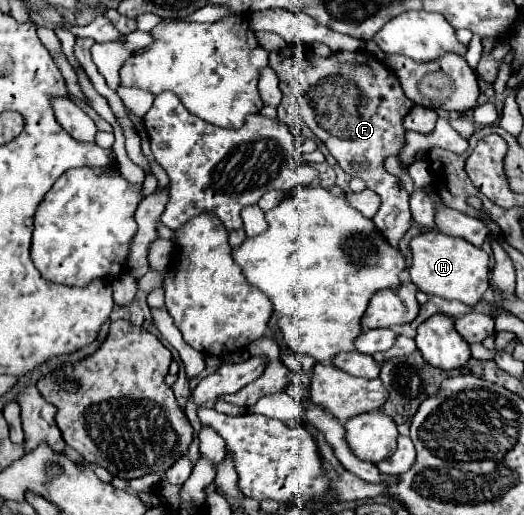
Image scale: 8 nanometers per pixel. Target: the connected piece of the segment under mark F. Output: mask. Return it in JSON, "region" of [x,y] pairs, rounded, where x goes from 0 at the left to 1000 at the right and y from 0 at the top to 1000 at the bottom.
{"region":[[[540,91],[536,115],[532,99],[513,103],[513,126],[529,138],[532,157],[544,157],[555,169],[555,181],[574,208],[578,235],[624,282],[647,324],[670,344],[693,348],[697,359],[727,383],[727,402],[712,421],[712,433],[735,468],[746,480],[758,480],[788,425],[781,410],[781,379],[761,348],[731,328],[731,309],[754,301],[769,285],[769,231],[792,200],[773,188],[765,161],[746,134],[697,103],[635,103],[616,115],[594,99],[555,111],[555,99],[567,103],[563,91]]]}

